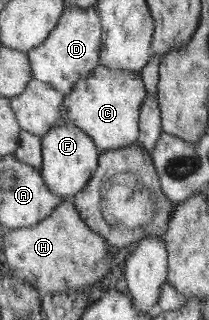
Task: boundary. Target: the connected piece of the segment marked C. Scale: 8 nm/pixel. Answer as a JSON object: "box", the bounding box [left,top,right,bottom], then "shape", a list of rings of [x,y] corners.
{"box":[61,65,149,152],"shape":[[[99,65],[90,78],[76,83],[63,104],[61,120],[72,121],[92,136],[100,152],[115,151],[139,140],[140,112],[149,92],[142,73]]]}

